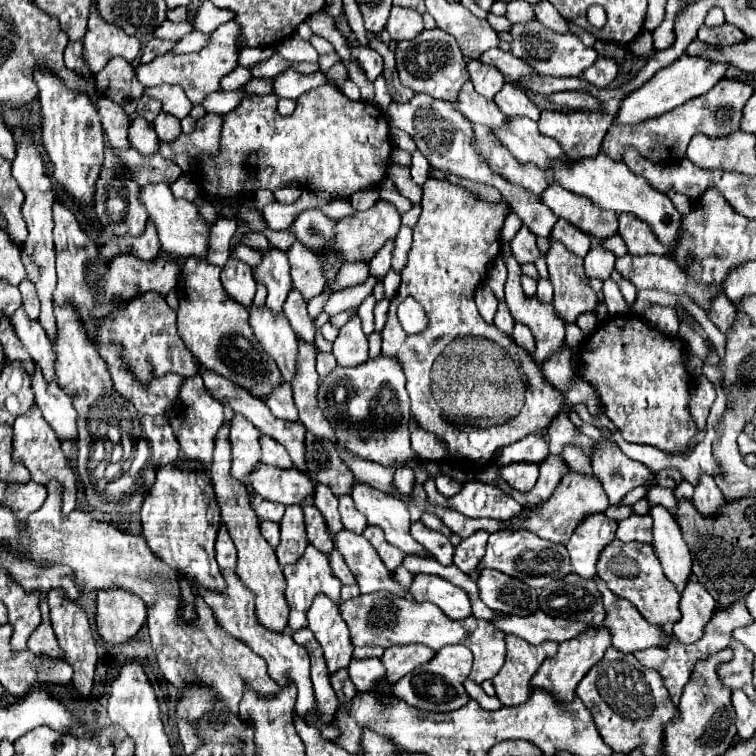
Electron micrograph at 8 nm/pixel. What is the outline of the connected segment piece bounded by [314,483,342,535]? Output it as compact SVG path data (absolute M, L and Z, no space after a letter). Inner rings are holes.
M316 483L316 487L314 487L314 505L326 517L330 533L332 535L338 533L342 529L342 521L340 521L340 513L338 513L338 497L334 497L334 493L330 493L330 489L326 489L326 485Z

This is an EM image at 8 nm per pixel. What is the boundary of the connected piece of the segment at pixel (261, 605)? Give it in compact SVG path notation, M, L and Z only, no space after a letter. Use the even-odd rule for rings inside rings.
M228 423L222 425L222 429L216 435L216 449L214 449L214 461L210 467L210 479L212 479L212 487L216 493L216 501L222 513L222 521L236 545L238 551L238 563L236 563L236 575L240 577L240 581L254 593L256 597L256 619L262 627L282 633L288 627L288 613L290 607L286 605L286 597L282 597L284 593L284 573L282 567L276 561L276 551L272 549L272 545L262 537L258 525L260 519L254 513L254 509L250 507L250 497L246 491L246 485L236 481L234 477L230 477L230 441L228 441Z

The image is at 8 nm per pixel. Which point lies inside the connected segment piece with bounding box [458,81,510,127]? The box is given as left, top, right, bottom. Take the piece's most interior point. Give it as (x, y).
(478, 109)

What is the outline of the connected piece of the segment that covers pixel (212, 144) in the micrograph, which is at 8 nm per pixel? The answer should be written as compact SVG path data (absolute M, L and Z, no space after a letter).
M206 113L198 119L198 125L192 133L181 133L170 143L160 142L159 154L167 160L174 160L179 153L187 153L190 157L198 157L202 153L212 155L220 139L220 115Z

